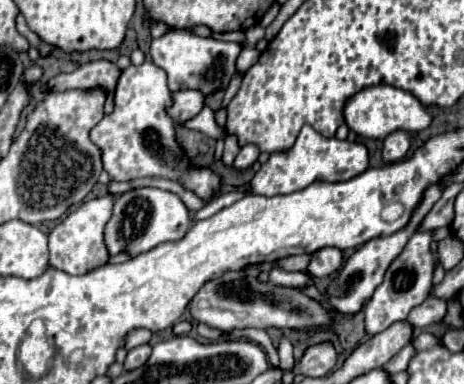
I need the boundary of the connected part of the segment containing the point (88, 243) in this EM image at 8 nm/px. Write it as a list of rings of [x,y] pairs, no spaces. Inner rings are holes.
[[[111,196],[93,198],[89,202],[83,202],[59,226],[55,226],[49,234],[51,266],[67,274],[85,274],[89,270],[95,270],[97,266],[103,266],[109,260],[107,246],[103,244],[103,228],[111,218],[111,208],[113,208]]]

